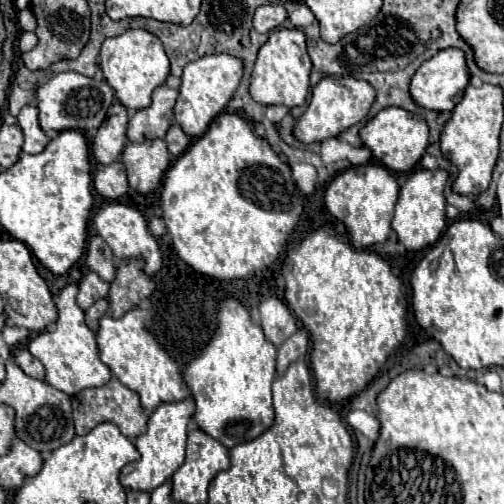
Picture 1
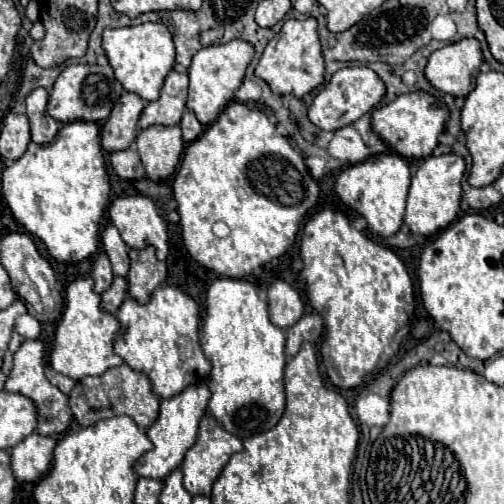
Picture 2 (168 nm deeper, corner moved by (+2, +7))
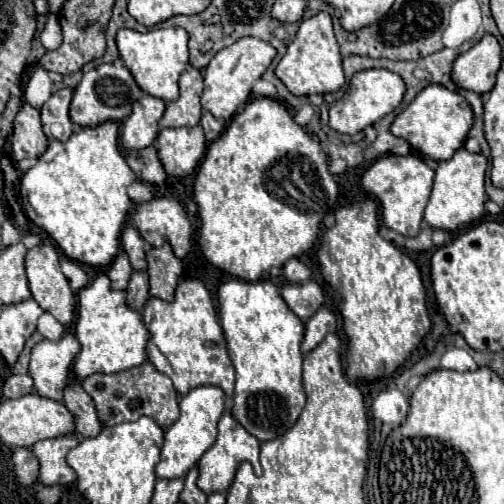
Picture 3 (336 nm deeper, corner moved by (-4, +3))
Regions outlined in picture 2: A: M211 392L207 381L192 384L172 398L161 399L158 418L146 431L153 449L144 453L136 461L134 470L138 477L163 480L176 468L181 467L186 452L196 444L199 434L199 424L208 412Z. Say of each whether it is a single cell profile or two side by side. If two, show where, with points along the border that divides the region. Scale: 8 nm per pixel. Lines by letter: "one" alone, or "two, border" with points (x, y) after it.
A: one

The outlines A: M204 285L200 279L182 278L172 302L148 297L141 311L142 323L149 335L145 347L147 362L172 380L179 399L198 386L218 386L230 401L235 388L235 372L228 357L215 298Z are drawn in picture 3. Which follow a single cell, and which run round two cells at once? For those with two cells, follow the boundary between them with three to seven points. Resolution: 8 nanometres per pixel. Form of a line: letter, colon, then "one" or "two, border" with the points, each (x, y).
A: one

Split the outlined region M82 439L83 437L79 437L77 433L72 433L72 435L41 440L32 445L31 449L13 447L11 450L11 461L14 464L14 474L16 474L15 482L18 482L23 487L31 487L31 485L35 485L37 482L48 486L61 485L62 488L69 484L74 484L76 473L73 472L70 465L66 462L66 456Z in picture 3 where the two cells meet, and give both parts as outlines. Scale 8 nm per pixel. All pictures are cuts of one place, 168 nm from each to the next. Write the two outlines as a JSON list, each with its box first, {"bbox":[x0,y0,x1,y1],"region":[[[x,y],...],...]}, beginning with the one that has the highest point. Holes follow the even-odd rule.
[{"bbox":[31,433,82,488],"region":[[[77,433],[41,440],[32,445],[31,452],[39,465],[37,481],[43,485],[65,488],[76,480],[76,473],[66,462],[68,452],[82,441]]]},{"bbox":[11,447,39,487],"region":[[[13,447],[11,453],[14,474],[16,474],[15,482],[23,487],[35,485],[38,482],[39,465],[31,449]]]}]

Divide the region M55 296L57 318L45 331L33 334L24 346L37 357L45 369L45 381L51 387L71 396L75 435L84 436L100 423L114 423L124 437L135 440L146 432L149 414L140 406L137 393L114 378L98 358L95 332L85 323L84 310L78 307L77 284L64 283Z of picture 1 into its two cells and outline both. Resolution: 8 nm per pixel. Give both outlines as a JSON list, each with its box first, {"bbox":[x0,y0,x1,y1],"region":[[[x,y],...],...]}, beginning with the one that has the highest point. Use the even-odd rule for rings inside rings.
[{"bbox":[24,283,113,396],"region":[[[64,283],[60,287],[59,293],[53,298],[57,309],[56,321],[45,331],[33,334],[24,343],[24,346],[42,362],[46,383],[66,393],[66,395],[74,396],[83,389],[104,386],[113,375],[110,369],[98,358],[95,332],[88,329],[84,310],[80,309],[76,303],[77,284]]]},{"bbox":[71,378,149,440],"region":[[[110,378],[108,383],[98,388],[86,388],[71,396],[75,435],[84,436],[100,423],[114,423],[124,437],[135,440],[146,432],[149,414],[140,406],[137,393],[122,385],[118,379]]]}]

